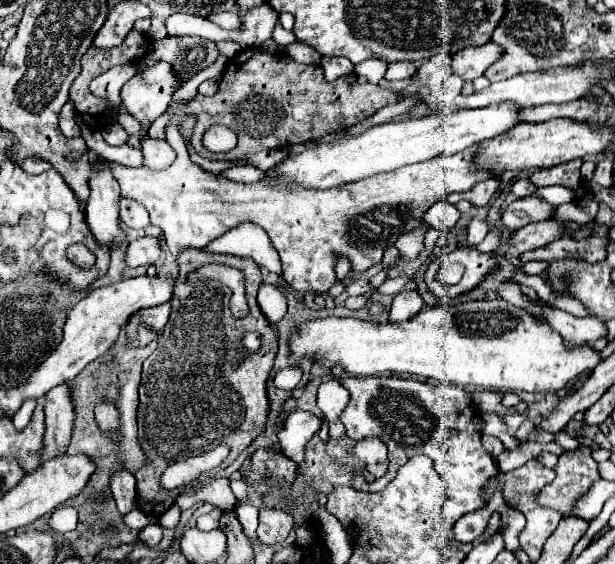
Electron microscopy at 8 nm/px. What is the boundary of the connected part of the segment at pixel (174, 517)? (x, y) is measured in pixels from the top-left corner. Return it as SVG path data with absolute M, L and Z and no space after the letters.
M172 505L169 510L164 512L159 518L159 523L165 528L176 528L181 516L181 510L179 510L177 505Z

